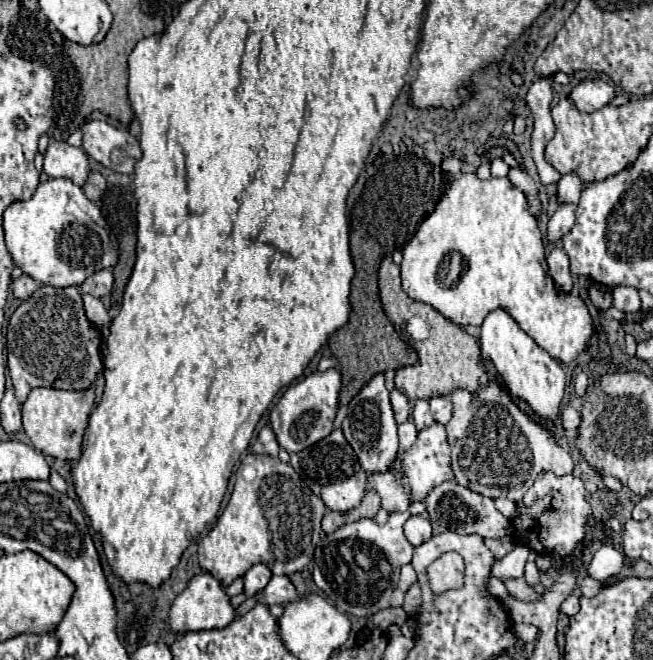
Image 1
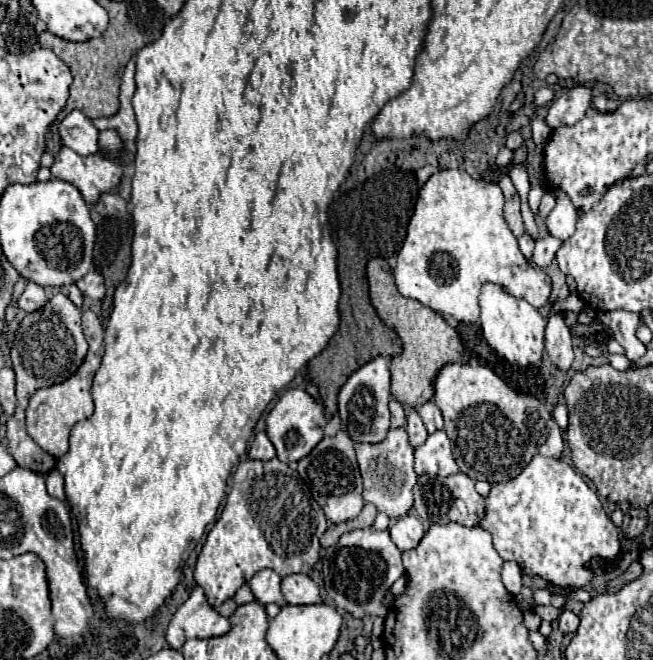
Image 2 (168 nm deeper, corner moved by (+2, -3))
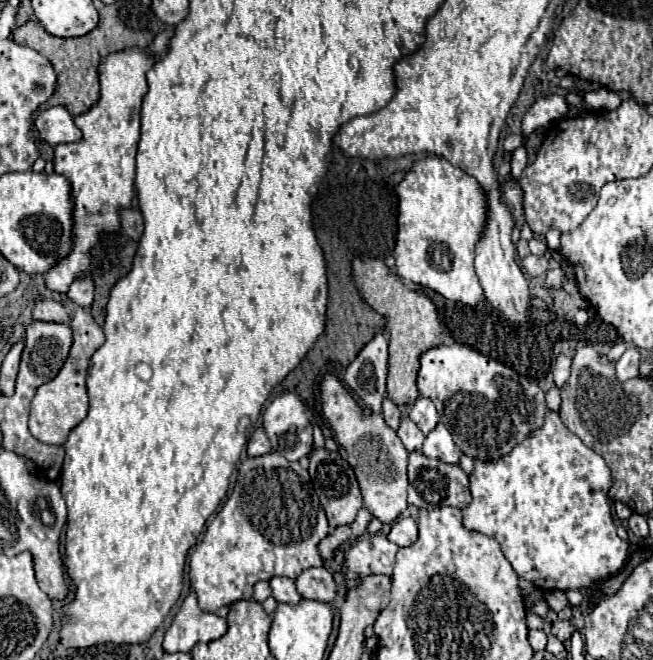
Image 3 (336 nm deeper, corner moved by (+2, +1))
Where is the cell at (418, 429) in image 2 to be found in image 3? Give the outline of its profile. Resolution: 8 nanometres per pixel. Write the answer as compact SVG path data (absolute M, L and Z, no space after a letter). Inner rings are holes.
M410 417L402 419L396 433L398 433L398 437L402 439L402 443L408 451L416 451L424 443L424 433L418 429L418 425L414 425L414 421L410 421Z

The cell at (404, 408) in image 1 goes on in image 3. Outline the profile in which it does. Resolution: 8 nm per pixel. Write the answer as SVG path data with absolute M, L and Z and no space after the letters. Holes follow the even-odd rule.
M384 399L384 403L382 403L382 415L384 415L386 423L392 429L398 429L398 425L400 425L400 409L394 405L394 401Z

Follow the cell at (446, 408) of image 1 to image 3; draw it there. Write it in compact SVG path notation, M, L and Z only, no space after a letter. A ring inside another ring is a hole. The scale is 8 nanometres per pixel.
M420 397L420 399L414 403L412 411L410 411L410 419L420 427L420 431L422 431L424 435L428 435L428 433L438 425L440 415L438 415L438 411L436 411L436 407L434 407L434 403L432 403L430 399Z

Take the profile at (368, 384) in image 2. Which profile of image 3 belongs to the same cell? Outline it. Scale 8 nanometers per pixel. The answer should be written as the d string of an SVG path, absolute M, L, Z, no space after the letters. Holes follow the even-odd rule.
M380 333L348 365L344 383L366 409L370 409L372 413L380 413L382 401L386 397L386 375L388 339Z

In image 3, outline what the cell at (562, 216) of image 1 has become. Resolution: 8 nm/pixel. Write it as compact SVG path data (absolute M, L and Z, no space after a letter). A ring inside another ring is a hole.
M546 249L546 253L542 257L536 257L536 255L528 255L522 259L522 265L524 269L530 273L530 275L544 275L548 271L548 263L552 259L552 249Z

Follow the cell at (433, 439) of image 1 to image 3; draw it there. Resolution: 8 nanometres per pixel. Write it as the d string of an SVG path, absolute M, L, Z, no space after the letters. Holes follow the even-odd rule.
M438 423L426 437L420 453L424 457L430 457L430 459L438 459L438 461L446 461L446 463L452 463L452 465L458 465L460 463L460 449L454 445L452 441L452 435L450 431Z

